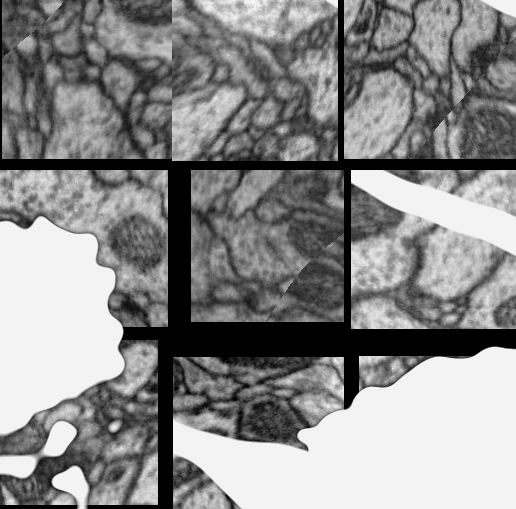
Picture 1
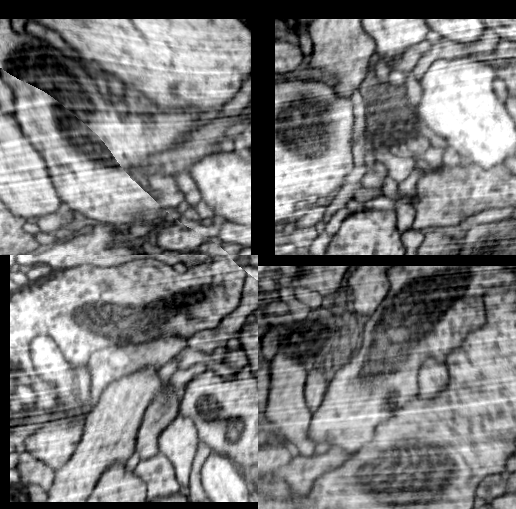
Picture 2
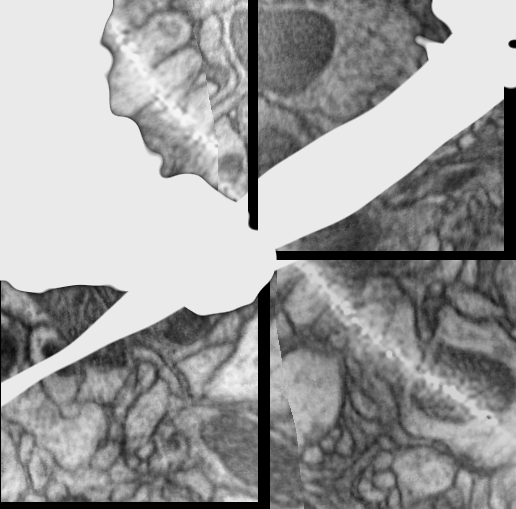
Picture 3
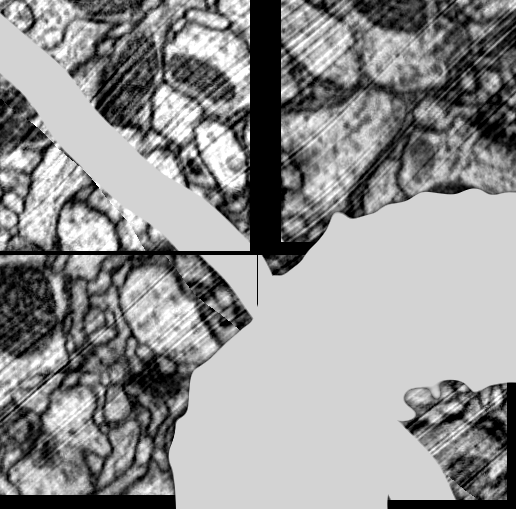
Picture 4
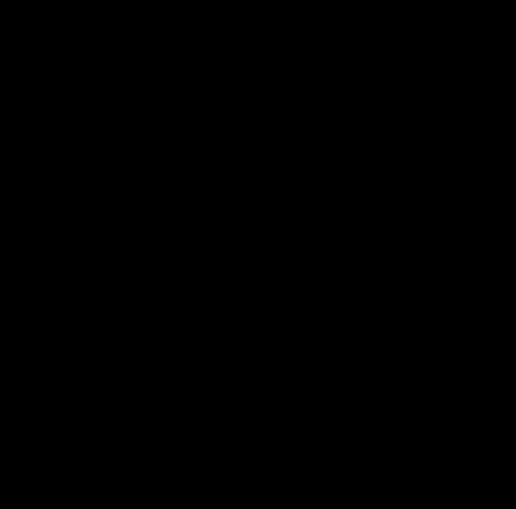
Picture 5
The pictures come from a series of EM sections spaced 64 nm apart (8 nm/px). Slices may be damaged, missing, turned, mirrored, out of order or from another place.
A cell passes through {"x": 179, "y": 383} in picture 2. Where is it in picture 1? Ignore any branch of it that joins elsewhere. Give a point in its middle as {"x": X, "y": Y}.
{"x": 224, "y": 406}

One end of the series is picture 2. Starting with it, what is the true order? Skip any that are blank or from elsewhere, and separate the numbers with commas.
2, 1, 4, 3

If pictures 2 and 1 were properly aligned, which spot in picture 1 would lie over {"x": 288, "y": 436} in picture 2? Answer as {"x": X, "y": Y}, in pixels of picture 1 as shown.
{"x": 259, "y": 192}

